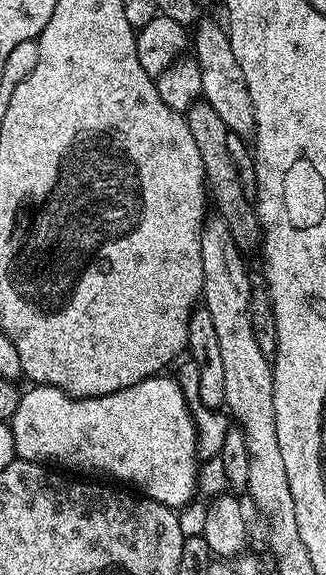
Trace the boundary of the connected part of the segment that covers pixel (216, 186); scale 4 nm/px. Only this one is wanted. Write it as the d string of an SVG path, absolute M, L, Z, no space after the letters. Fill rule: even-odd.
M197 101L185 112L189 133L197 143L197 152L201 152L201 164L205 168L207 189L210 201L217 209L218 217L225 220L233 240L240 250L250 252L258 251L263 241L263 229L259 223L259 212L252 199L245 196L245 188L241 188L241 176L237 172L237 164L233 160L233 152L229 152L229 140L232 138L230 130L225 128L221 116L213 112L213 108L205 101Z

